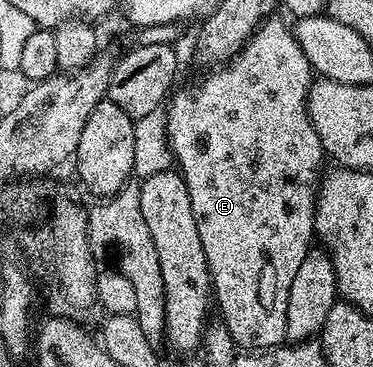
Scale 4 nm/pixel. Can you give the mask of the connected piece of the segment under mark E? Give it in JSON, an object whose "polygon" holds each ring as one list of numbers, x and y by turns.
{"polygon":[[269,18,256,29,246,46,231,60,221,63,205,80,197,82,193,88,177,87,171,93,166,104,168,118,168,147,172,150,175,167,183,176,188,193,192,213,196,215,198,238,202,238,202,250,208,263,208,277,212,280,214,300,220,303,219,315,230,330,234,342,244,350,267,350,279,348,286,340,286,298,290,298,290,282,294,282,294,274,298,274,298,266,306,258,308,249,313,247,316,230,316,194,322,179,320,167,326,161,326,153,320,135,308,117,308,87,312,85,314,71,302,47,293,36,293,29,277,18]]}

